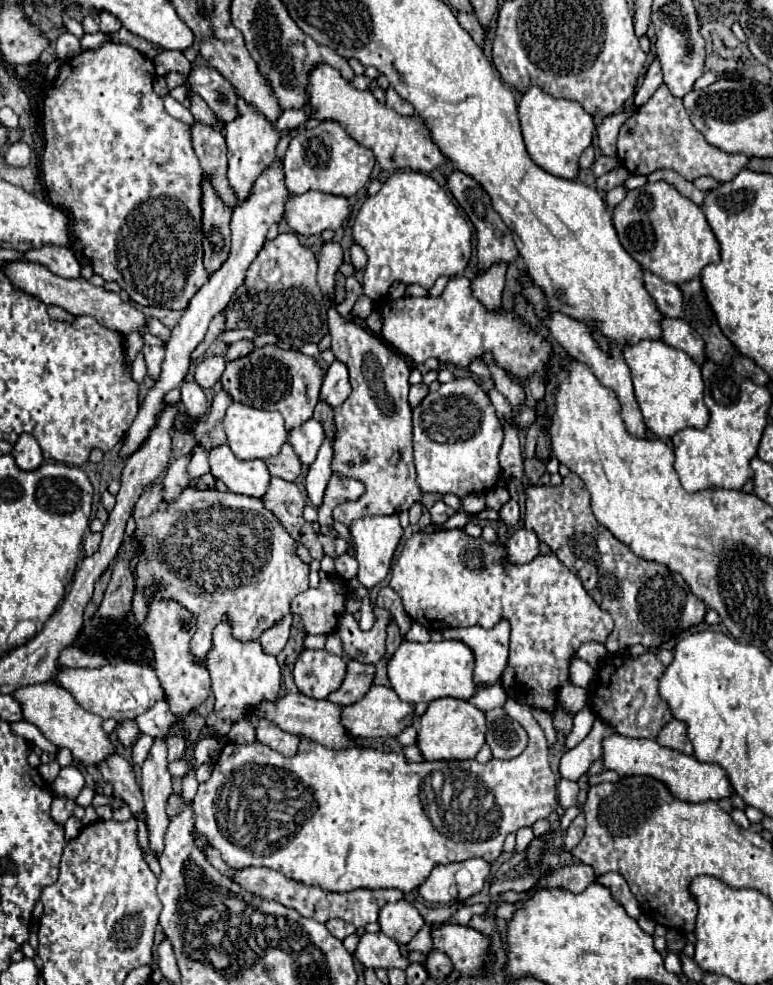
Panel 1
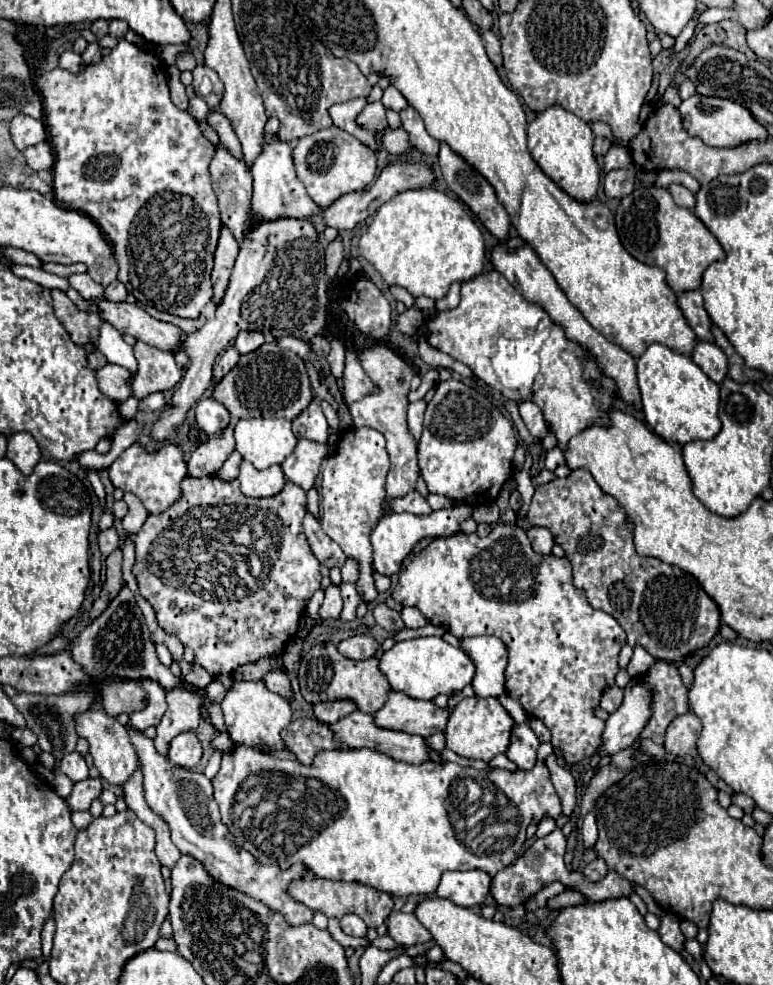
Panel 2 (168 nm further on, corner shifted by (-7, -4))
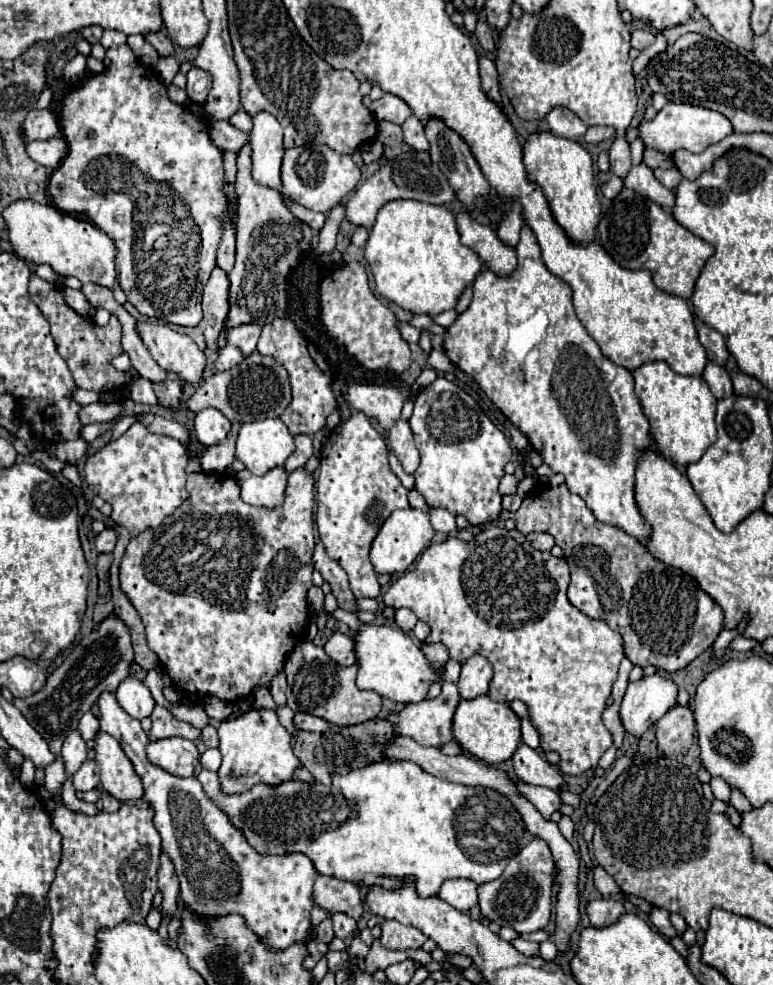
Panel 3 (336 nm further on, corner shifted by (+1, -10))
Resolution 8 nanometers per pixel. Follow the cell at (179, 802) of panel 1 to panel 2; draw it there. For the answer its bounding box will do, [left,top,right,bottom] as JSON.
[128,726,314,926]

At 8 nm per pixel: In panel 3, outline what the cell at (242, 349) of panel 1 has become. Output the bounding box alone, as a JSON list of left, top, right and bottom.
[228,324,262,356]

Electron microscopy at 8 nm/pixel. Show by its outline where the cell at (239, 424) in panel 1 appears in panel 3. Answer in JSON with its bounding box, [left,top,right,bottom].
[236,418,294,476]

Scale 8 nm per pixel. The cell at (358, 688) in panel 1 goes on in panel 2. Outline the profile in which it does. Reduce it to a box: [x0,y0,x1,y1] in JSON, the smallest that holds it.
[314,700,356,724]

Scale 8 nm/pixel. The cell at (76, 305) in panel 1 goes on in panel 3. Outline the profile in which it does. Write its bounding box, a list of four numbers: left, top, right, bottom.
[138,324,206,384]

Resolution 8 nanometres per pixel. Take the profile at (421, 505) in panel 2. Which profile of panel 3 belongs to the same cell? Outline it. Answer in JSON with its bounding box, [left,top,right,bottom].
[316,412,408,598]

